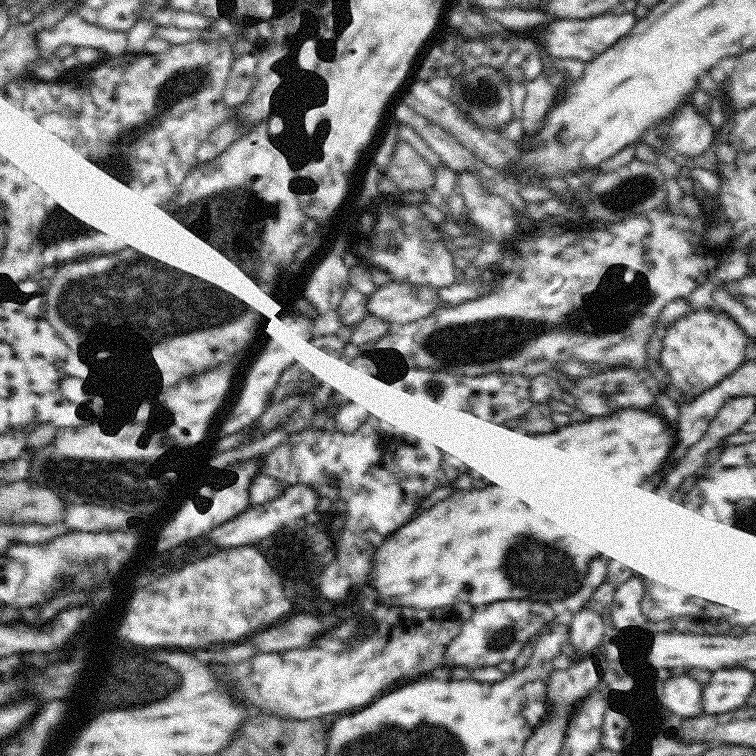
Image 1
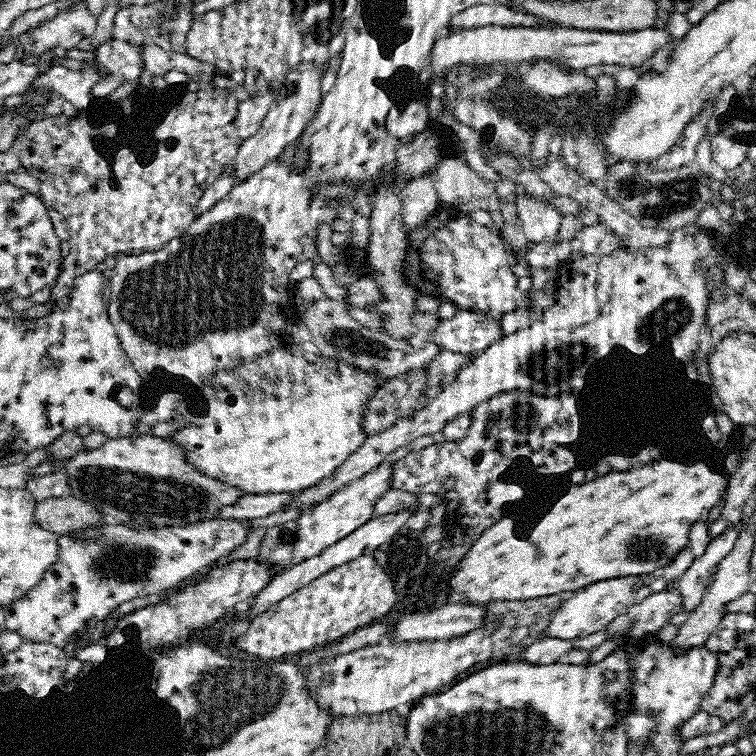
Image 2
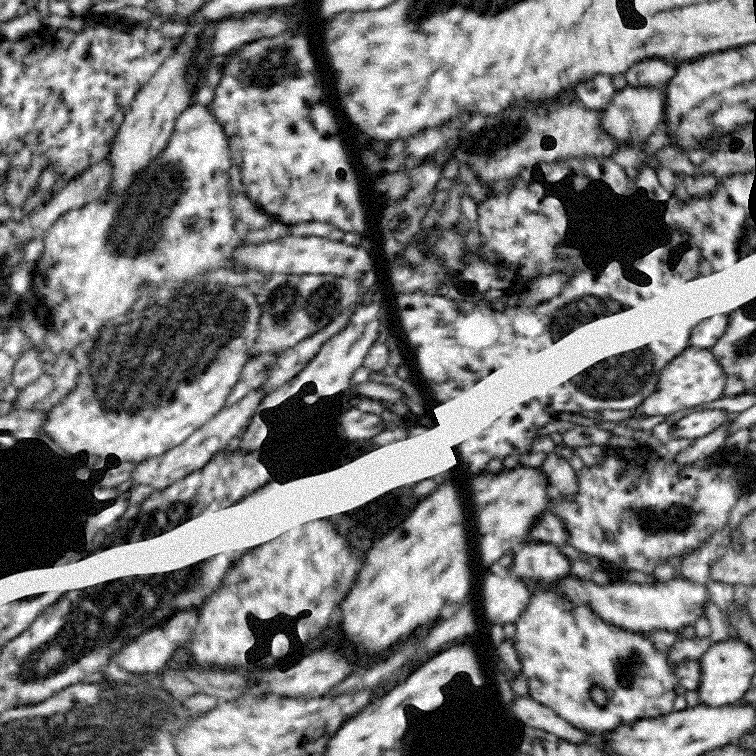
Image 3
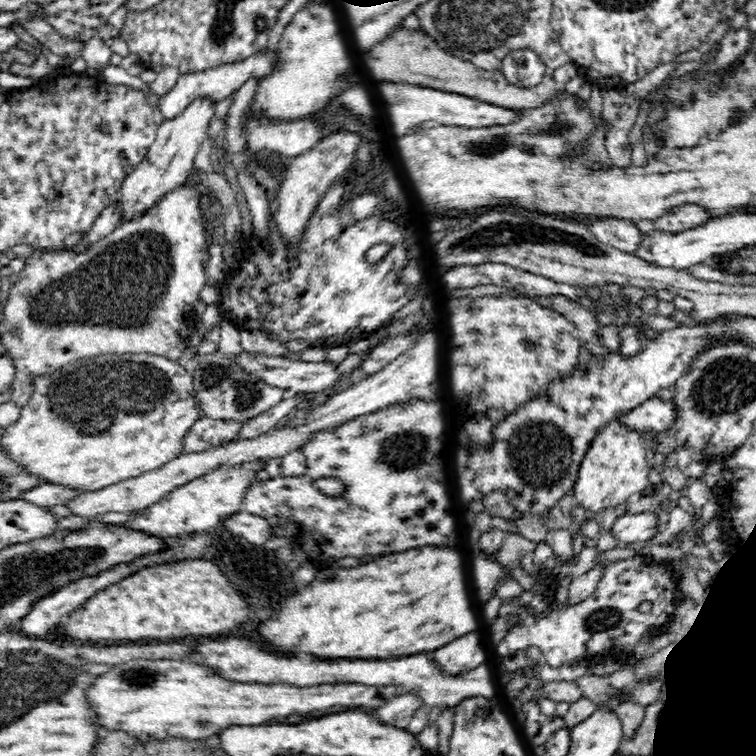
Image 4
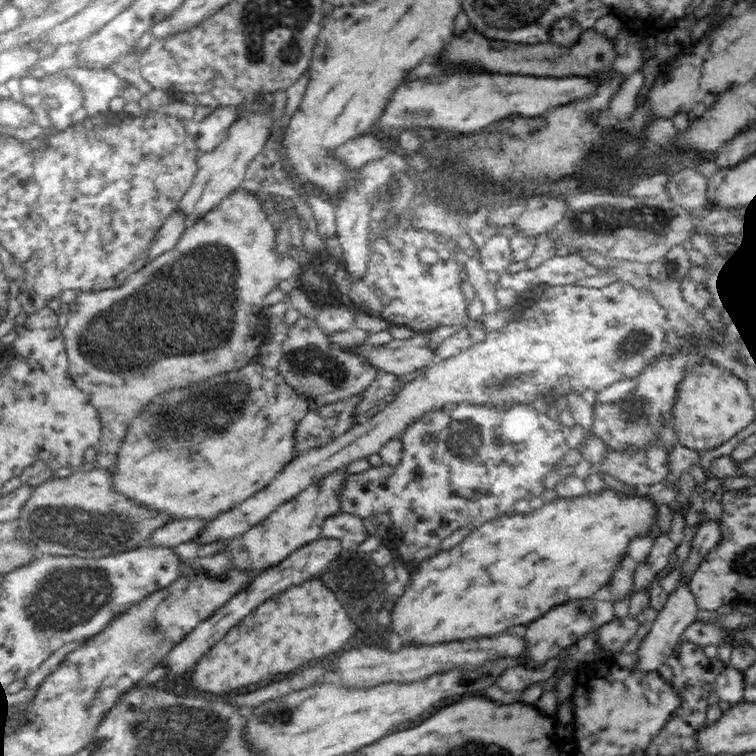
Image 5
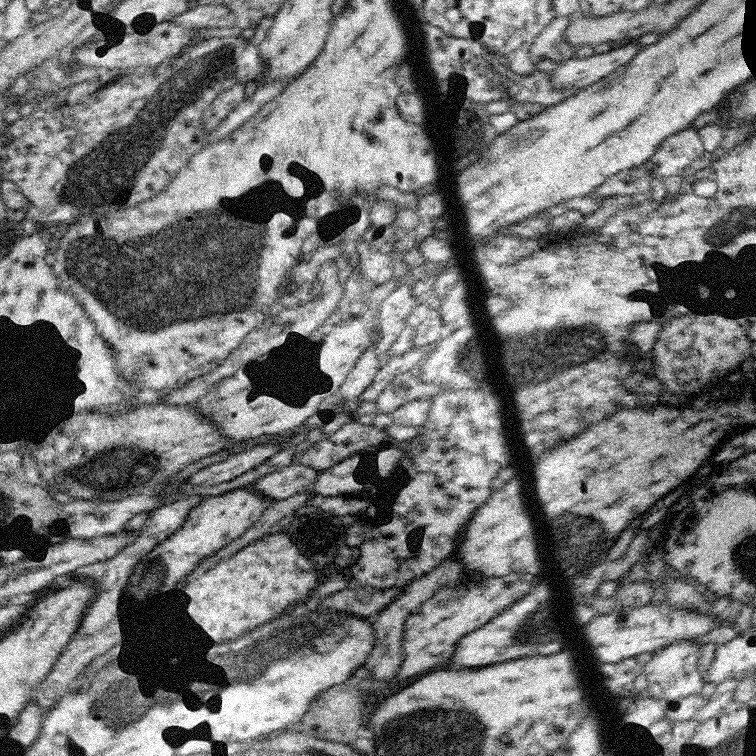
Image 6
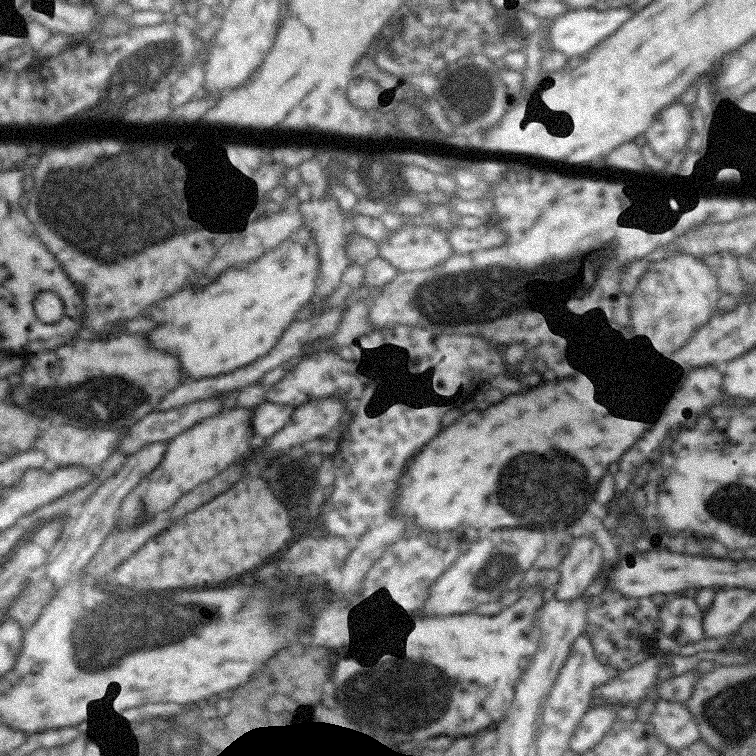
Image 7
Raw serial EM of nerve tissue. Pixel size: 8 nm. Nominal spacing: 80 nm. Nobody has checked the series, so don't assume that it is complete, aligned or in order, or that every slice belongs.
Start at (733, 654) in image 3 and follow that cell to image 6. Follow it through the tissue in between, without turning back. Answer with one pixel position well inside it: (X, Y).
(746, 652)

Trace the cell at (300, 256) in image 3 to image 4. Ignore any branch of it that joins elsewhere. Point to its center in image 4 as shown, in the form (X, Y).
(307, 378)

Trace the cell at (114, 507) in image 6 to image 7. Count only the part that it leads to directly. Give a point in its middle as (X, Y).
(63, 445)

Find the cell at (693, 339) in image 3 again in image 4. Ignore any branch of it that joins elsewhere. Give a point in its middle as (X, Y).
(655, 416)

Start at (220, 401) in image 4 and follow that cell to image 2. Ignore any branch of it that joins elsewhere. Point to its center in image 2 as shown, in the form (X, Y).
(338, 336)

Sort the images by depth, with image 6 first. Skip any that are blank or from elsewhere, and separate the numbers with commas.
6, 7, 1, 2, 5, 4, 3

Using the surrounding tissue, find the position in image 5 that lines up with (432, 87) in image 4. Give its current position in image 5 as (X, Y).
(491, 73)

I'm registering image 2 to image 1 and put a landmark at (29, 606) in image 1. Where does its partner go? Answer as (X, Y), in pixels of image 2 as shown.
(94, 608)

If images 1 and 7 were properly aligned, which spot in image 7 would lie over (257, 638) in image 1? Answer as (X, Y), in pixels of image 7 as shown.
(263, 569)

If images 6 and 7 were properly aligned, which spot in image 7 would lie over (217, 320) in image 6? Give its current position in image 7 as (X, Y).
(184, 239)

